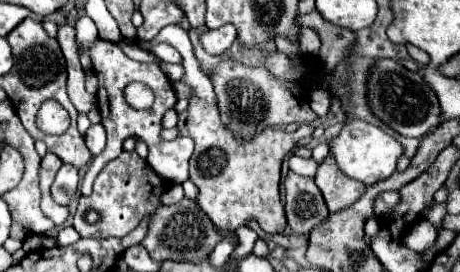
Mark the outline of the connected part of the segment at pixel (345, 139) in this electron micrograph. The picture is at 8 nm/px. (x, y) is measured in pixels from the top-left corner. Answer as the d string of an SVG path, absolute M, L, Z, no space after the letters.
M347 121L341 133L329 143L329 155L335 159L339 171L355 181L361 181L363 185L373 185L381 179L387 179L395 171L401 153L403 147L391 135L375 125L369 125L367 121Z

